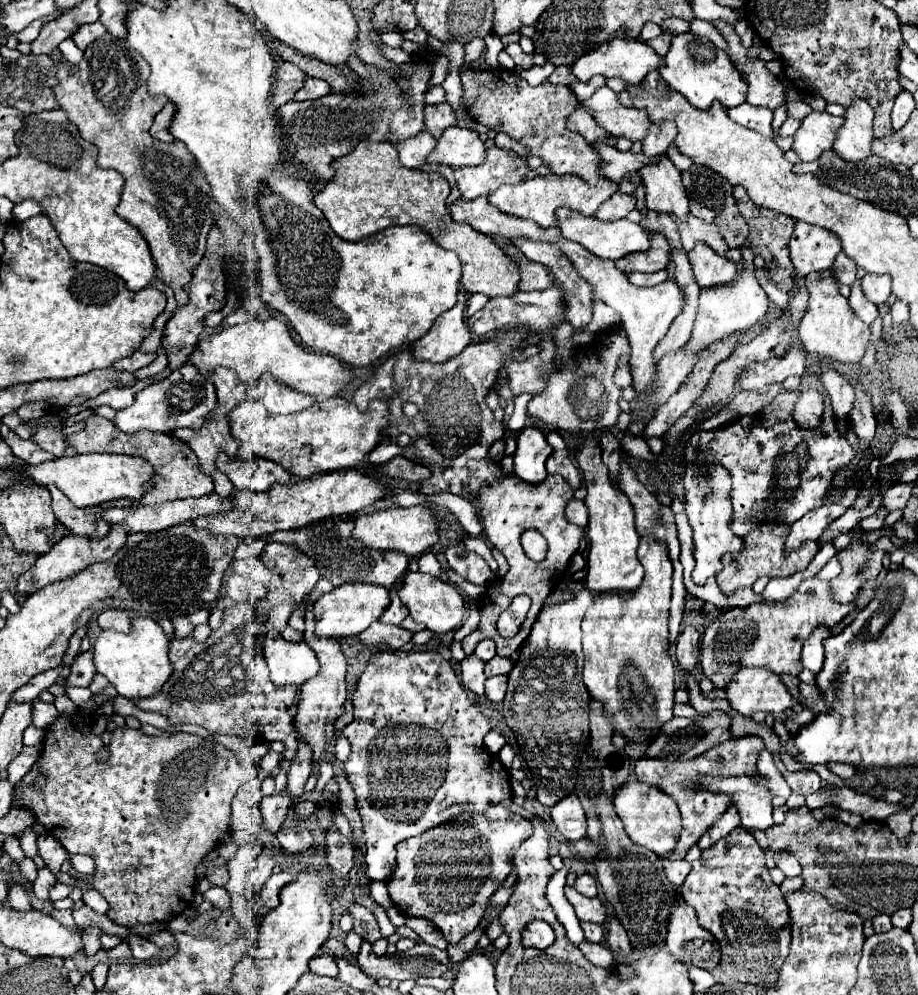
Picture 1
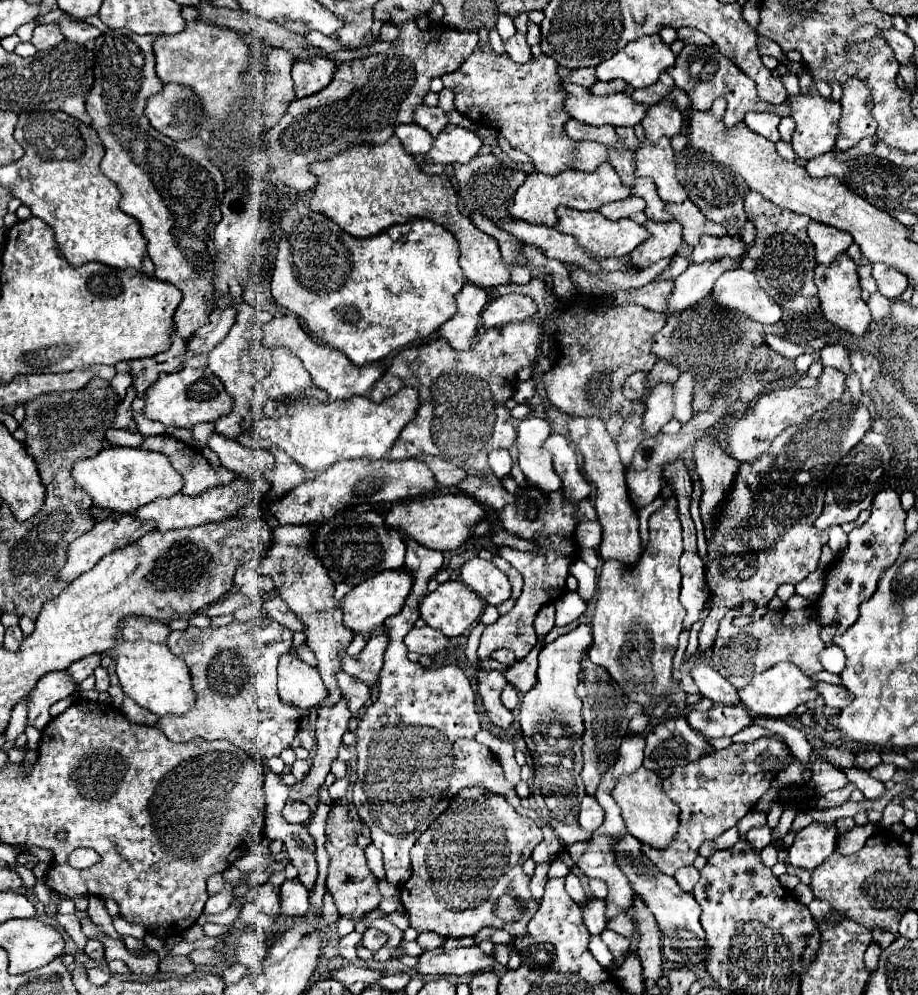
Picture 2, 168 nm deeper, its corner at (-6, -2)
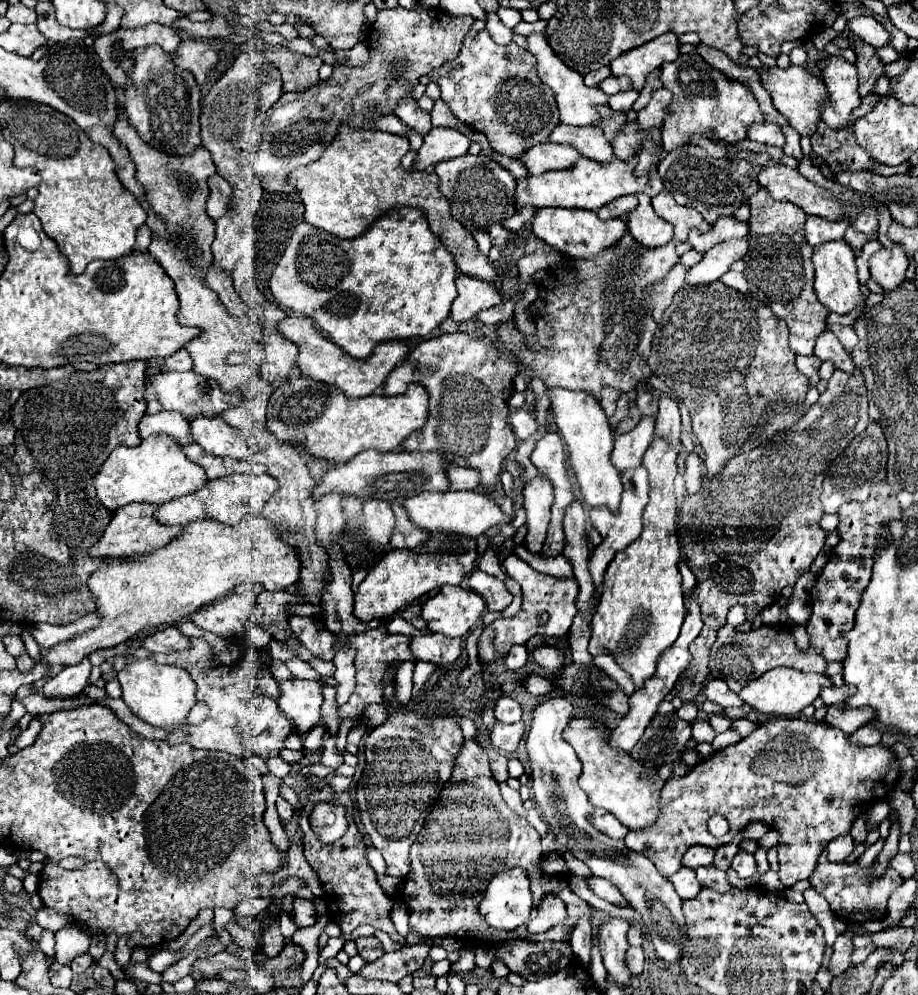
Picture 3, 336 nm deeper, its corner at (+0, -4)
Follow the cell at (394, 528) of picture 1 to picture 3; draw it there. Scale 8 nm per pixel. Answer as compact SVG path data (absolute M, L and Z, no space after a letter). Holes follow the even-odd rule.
M424 491L420 495L408 497L402 503L402 507L406 509L410 521L428 533L442 531L442 533L478 537L478 535L484 535L484 531L494 525L510 523L510 517L502 513L498 503L490 495L478 493L478 491L444 491L444 493Z

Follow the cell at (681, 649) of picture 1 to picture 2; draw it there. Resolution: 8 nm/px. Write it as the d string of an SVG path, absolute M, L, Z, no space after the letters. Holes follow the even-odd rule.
M694 655L694 659L690 661L690 667L692 667L692 679L696 681L704 697L724 705L740 703L736 687L730 685L730 681L726 681L718 671L714 671L702 655Z

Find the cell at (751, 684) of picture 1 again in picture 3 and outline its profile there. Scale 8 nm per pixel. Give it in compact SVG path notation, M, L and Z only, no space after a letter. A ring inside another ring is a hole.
M776 667L774 671L764 673L760 679L754 679L748 683L738 695L744 703L748 703L754 711L768 715L768 717L794 717L798 715L806 705L812 705L812 701L820 695L822 687L828 687L830 679L826 675L816 673L804 673L790 667Z

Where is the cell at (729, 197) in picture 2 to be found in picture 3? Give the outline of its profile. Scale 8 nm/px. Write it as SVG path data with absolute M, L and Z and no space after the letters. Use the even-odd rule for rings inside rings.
M696 145L678 147L676 151L666 153L666 157L658 163L658 175L664 181L664 189L672 193L676 203L694 207L710 225L714 225L718 217L732 217L736 209L760 189L756 179L752 179L752 165L748 165L748 161L714 159L704 147Z

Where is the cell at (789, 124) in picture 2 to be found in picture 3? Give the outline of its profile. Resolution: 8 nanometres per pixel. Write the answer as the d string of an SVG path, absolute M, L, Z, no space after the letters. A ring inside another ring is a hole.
M784 125L782 127L782 133L786 137L786 143L784 143L784 153L794 157L794 159L802 159L802 151L800 151L800 135L796 135L796 131L792 131L790 125Z

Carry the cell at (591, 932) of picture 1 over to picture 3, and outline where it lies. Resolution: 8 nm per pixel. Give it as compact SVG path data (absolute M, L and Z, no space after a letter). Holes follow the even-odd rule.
M628 947L626 951L626 967L632 975L640 975L644 965L644 951L640 947Z

